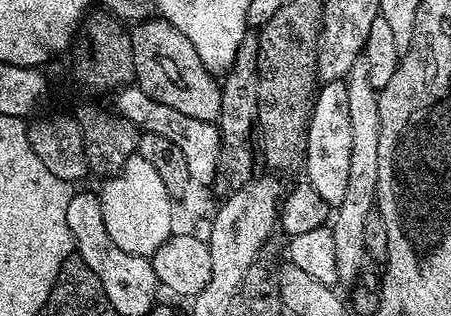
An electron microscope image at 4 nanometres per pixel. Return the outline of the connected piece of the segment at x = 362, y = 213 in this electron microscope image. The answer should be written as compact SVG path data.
M364 63L354 64L345 80L347 86L347 111L351 117L351 164L347 166L347 190L343 202L335 205L331 216L331 227L335 238L335 266L338 281L353 282L361 271L361 263L366 263L363 246L363 227L367 214L374 211L379 186L379 95L371 86Z

